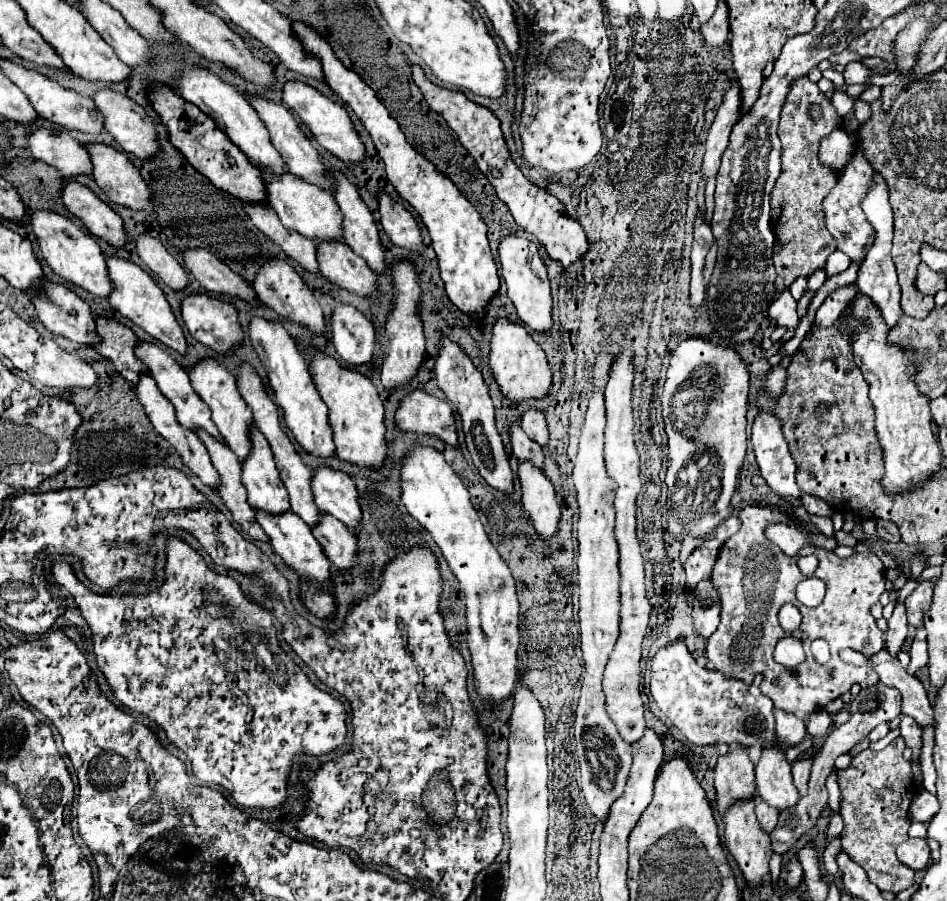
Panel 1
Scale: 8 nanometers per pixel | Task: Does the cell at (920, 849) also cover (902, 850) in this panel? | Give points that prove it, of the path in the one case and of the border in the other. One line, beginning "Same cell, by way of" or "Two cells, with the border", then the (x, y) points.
Same cell, by way of (911, 849)

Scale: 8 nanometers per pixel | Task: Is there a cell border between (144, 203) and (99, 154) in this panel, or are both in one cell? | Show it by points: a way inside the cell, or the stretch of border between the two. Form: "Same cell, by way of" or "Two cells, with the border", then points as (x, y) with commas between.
Same cell, by way of (115, 185)

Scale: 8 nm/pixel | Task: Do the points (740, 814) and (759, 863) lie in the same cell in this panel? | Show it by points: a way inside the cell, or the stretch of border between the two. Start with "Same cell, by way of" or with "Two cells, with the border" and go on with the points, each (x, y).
Same cell, by way of (753, 848)

